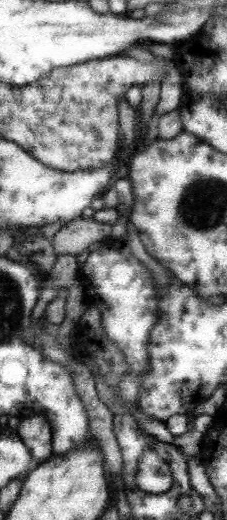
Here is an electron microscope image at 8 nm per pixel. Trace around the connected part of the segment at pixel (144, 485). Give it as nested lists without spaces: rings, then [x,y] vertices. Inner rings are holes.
[[[145,450],[135,474],[138,488],[150,494],[162,494],[173,485],[173,473],[168,463],[154,451]]]

